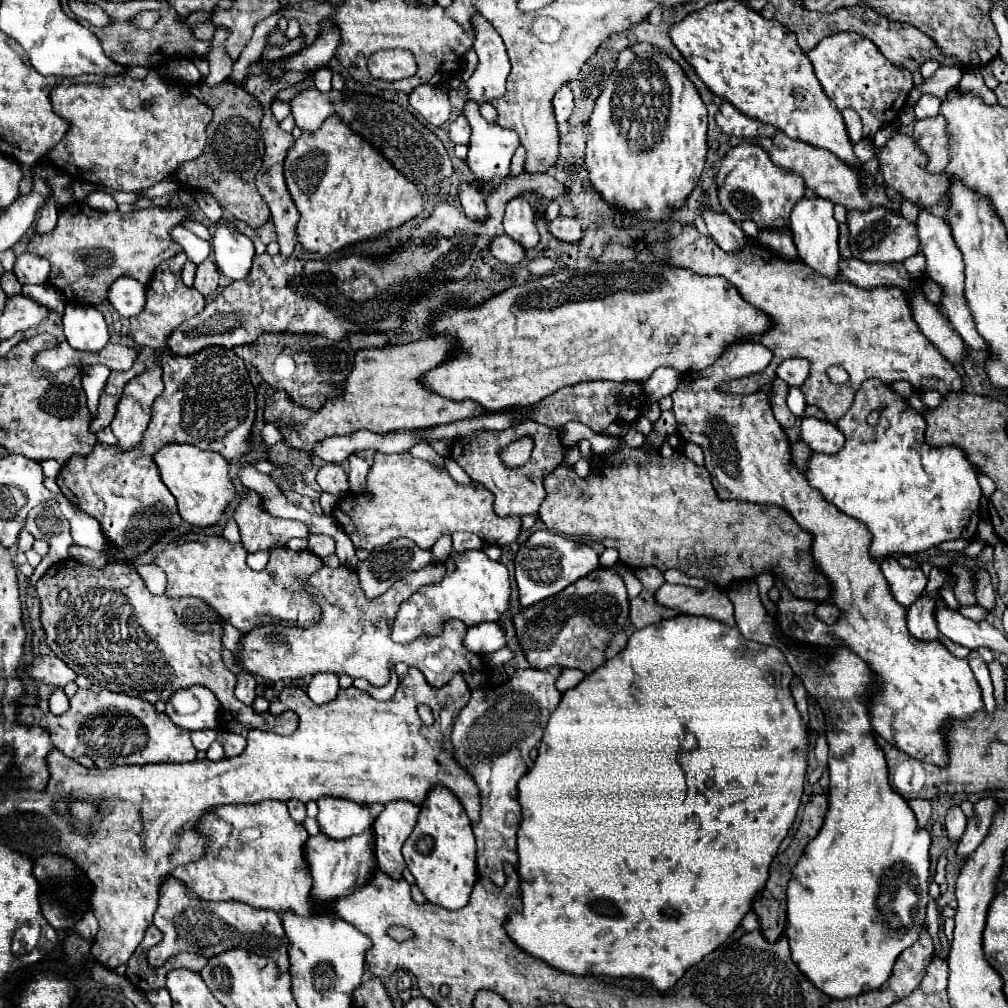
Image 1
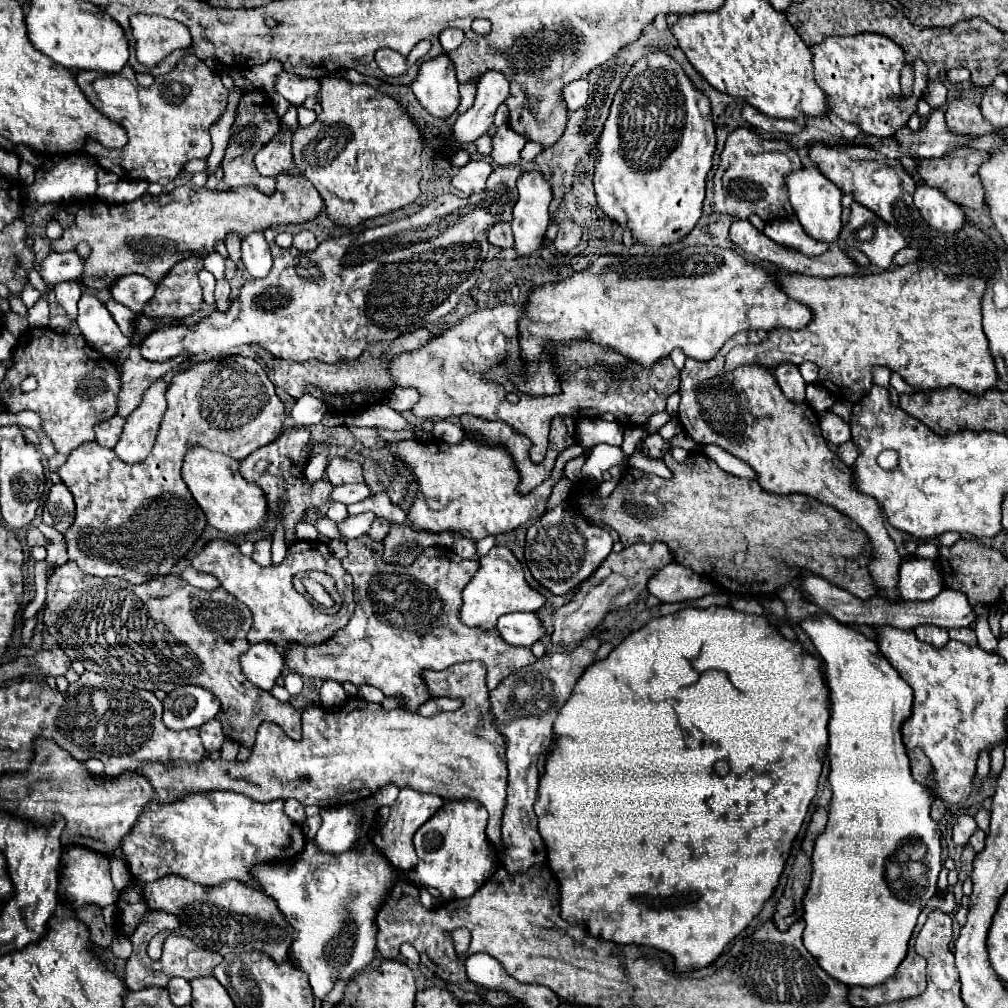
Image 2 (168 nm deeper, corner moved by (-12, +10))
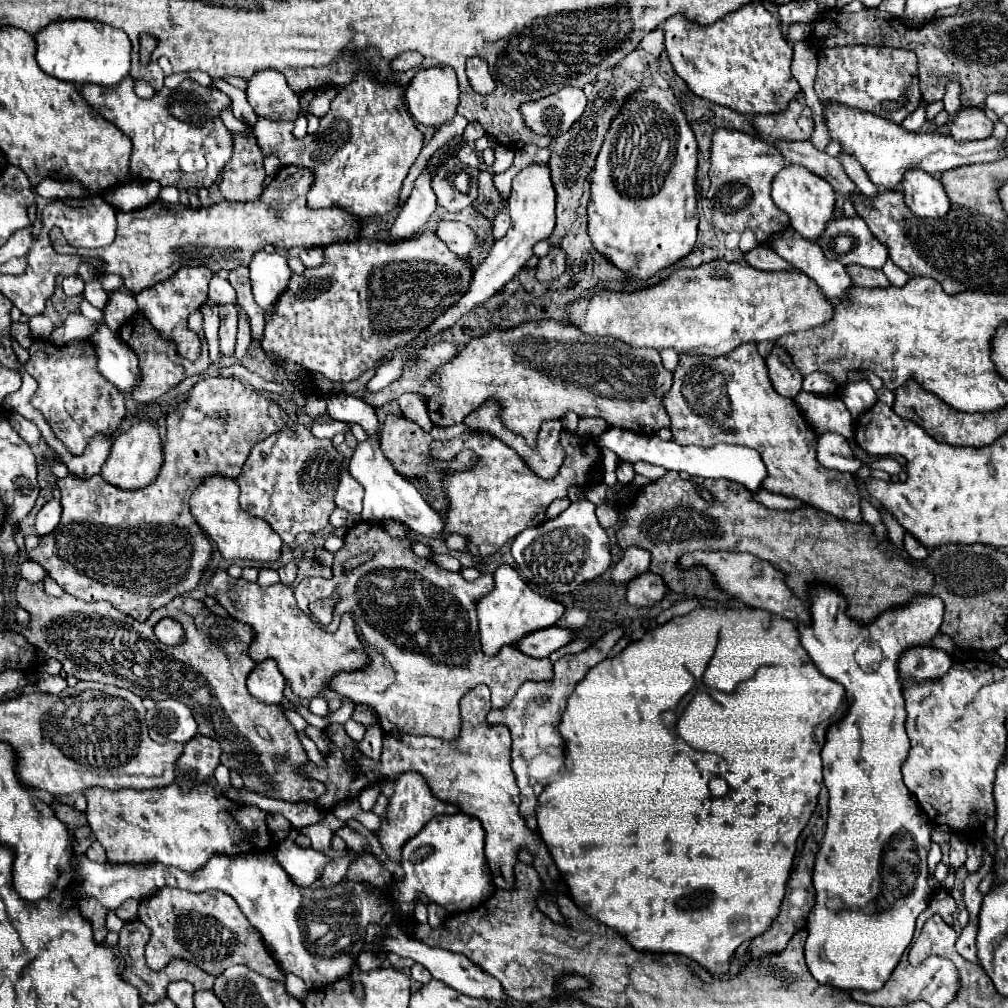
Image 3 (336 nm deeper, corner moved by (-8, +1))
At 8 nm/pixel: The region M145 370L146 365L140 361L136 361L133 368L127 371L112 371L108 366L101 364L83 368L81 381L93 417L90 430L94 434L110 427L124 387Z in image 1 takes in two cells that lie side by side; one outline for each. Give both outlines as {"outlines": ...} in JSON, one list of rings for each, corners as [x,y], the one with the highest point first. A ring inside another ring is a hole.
{"outlines":[[[[136,361],[133,368],[127,371],[112,371],[104,390],[100,393],[99,404],[97,406],[96,416],[90,423],[90,430],[97,434],[99,430],[110,427],[112,419],[115,418],[118,401],[120,400],[126,384],[143,374],[146,365]]],[[[101,364],[83,368],[82,387],[84,387],[92,417],[96,416],[100,393],[104,390],[110,373],[112,373],[111,368]]]]}

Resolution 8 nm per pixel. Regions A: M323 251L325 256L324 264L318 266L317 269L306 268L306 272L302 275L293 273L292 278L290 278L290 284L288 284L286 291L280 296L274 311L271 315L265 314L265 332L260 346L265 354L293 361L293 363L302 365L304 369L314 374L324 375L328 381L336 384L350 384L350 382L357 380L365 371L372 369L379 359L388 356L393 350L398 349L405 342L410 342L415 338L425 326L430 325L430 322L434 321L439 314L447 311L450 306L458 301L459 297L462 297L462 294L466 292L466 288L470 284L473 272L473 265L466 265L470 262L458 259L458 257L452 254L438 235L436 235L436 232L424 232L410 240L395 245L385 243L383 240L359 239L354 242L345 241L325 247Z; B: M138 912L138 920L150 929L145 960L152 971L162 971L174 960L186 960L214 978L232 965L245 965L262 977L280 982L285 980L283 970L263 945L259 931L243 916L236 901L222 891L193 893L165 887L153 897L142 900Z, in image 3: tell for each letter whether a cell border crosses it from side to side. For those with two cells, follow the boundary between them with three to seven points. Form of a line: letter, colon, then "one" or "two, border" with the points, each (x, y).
A: one
B: one

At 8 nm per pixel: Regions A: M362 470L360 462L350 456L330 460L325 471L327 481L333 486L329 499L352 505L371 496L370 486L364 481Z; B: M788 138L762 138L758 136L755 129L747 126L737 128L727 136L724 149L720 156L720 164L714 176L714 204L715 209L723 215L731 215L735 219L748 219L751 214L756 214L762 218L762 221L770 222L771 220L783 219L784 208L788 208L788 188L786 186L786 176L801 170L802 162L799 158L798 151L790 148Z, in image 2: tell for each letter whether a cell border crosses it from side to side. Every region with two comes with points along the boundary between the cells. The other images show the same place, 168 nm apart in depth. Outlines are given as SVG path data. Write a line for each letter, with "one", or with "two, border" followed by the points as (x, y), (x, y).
A: two, border (363, 481), (335, 485), (333, 487)
B: one

